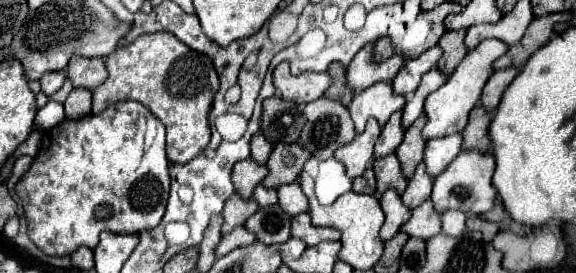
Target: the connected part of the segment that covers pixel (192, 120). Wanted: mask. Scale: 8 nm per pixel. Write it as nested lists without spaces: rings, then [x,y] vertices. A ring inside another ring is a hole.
[[[157,32],[153,36],[141,36],[133,44],[113,50],[105,58],[105,66],[107,66],[109,78],[99,88],[93,90],[93,110],[91,112],[99,114],[109,104],[119,102],[119,100],[137,100],[137,102],[149,106],[151,112],[167,128],[167,158],[173,164],[187,164],[209,144],[211,128],[209,128],[207,116],[209,116],[209,108],[213,104],[213,96],[219,90],[219,78],[217,78],[215,66],[209,60],[209,56],[201,56],[199,52],[185,46],[169,32]]]

